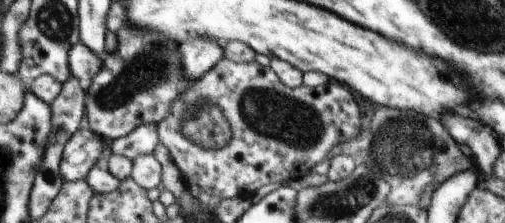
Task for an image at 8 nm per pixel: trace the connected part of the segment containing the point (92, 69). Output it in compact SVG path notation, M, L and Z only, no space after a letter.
M81 41L74 44L69 50L70 73L80 80L84 91L89 88L92 78L101 70L103 61L104 59L97 56L95 52L91 52Z

